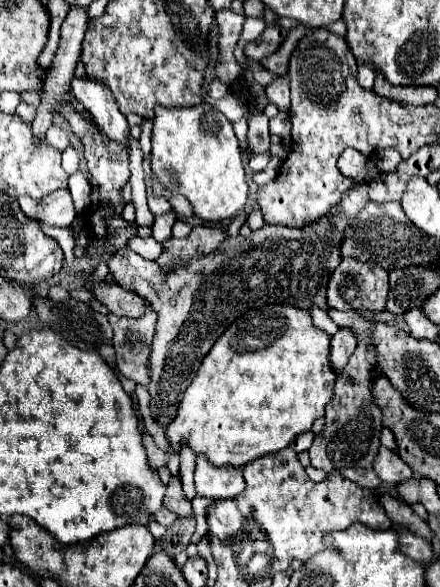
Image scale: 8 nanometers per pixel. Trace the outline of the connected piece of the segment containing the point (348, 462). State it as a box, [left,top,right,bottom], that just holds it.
[309,309,381,489]

